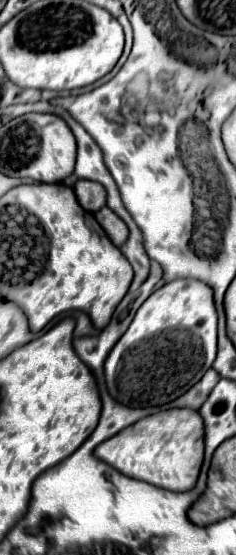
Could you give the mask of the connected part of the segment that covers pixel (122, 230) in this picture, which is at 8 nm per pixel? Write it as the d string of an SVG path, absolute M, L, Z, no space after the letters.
M104 206L102 210L98 210L94 216L100 222L100 226L106 230L106 234L110 236L110 240L120 248L122 242L128 236L128 226L124 224L124 220L120 216L116 216L108 206Z

